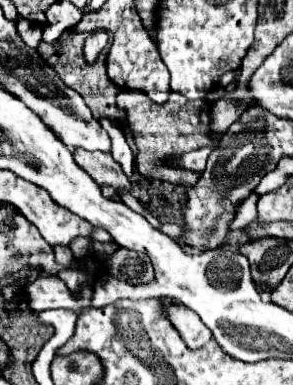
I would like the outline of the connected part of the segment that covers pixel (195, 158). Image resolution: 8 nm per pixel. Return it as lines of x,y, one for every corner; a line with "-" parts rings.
203,147
203,149
191,151
179,159
169,159
169,165
179,165
179,167
185,167
189,171
203,171
211,151
213,151
213,147

